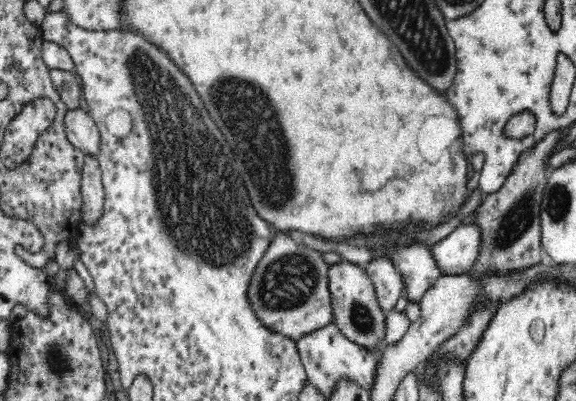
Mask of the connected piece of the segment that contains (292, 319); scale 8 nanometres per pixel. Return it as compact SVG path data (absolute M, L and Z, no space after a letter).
M278 233L267 246L248 284L248 304L256 318L273 334L294 342L333 322L328 290L328 268L320 251L309 248L298 235Z

